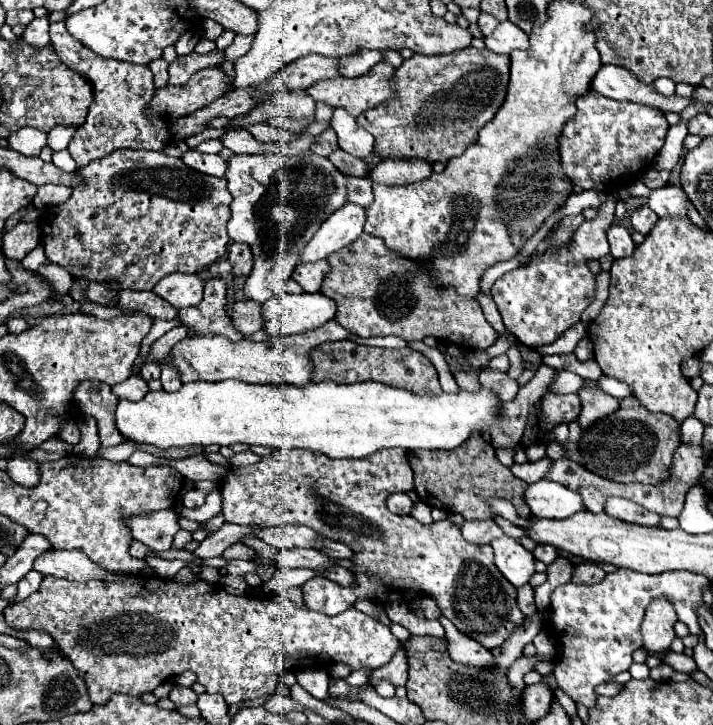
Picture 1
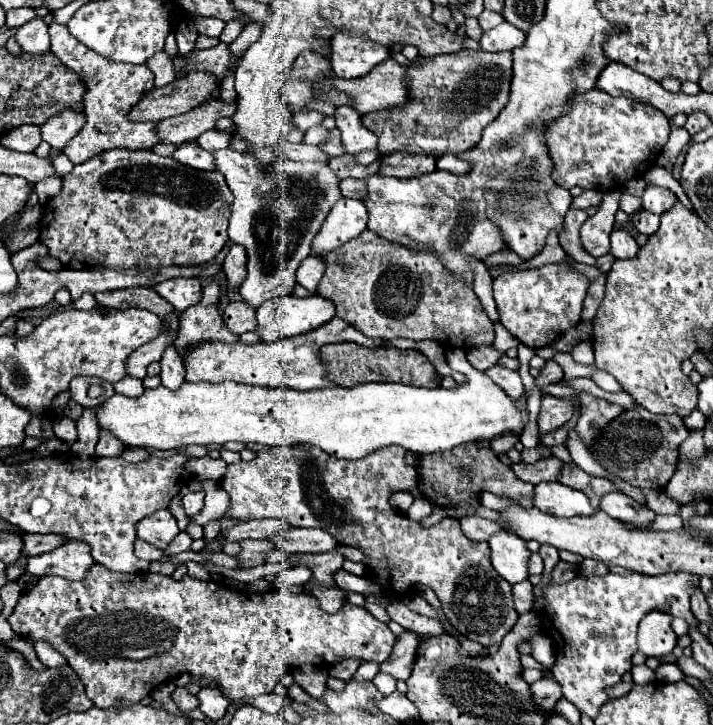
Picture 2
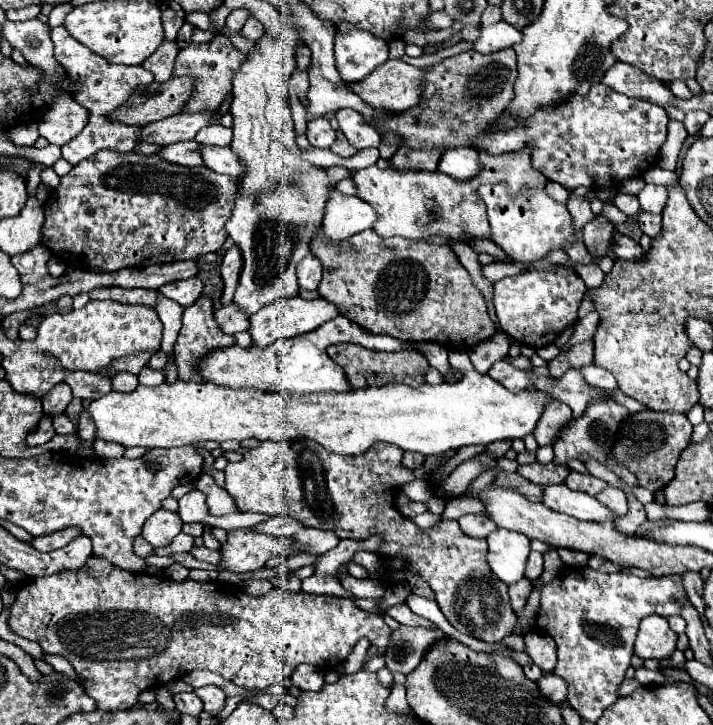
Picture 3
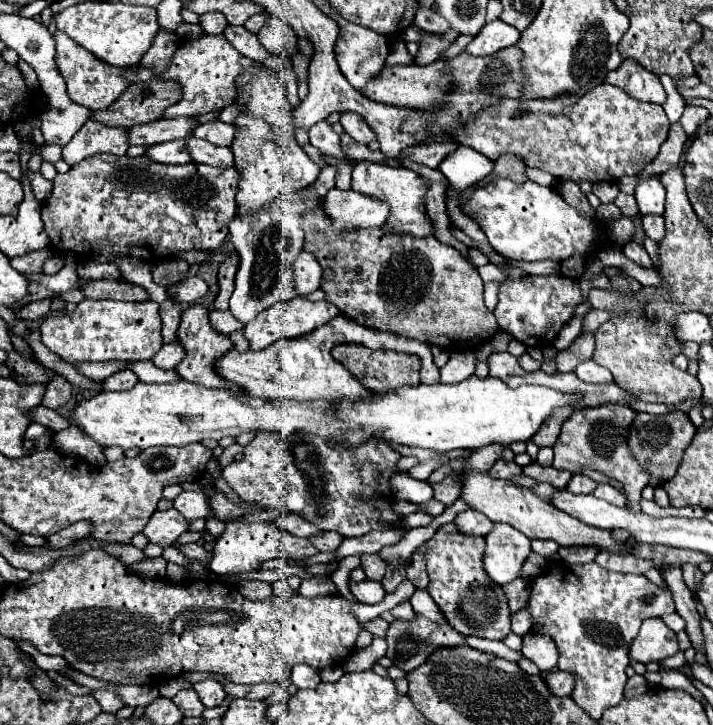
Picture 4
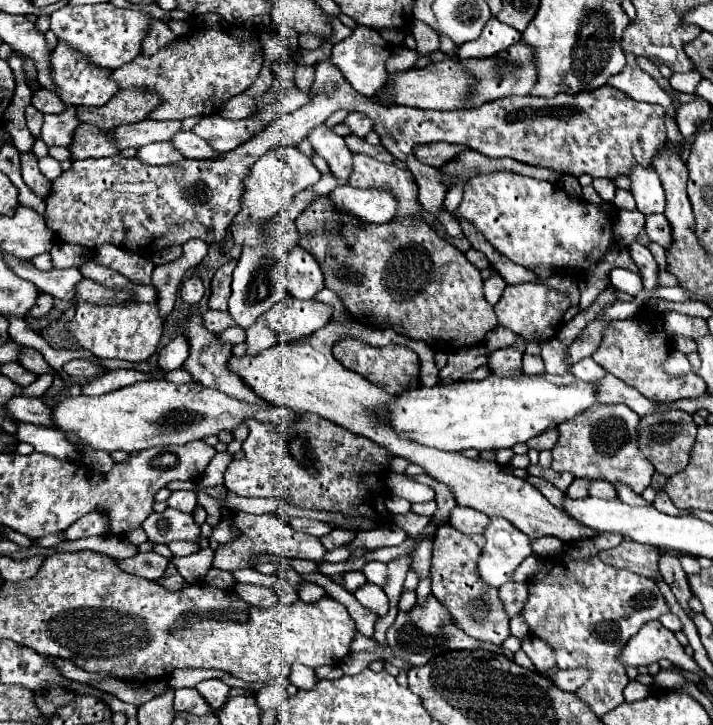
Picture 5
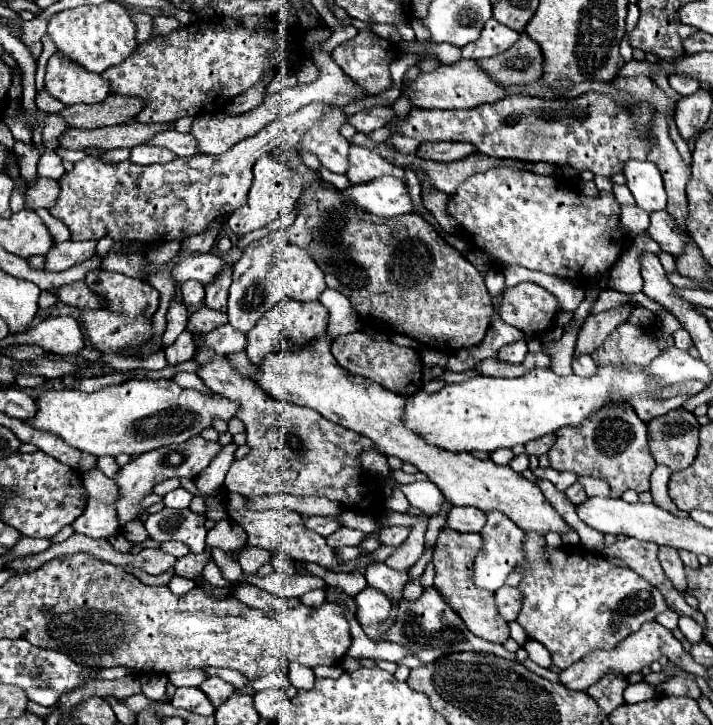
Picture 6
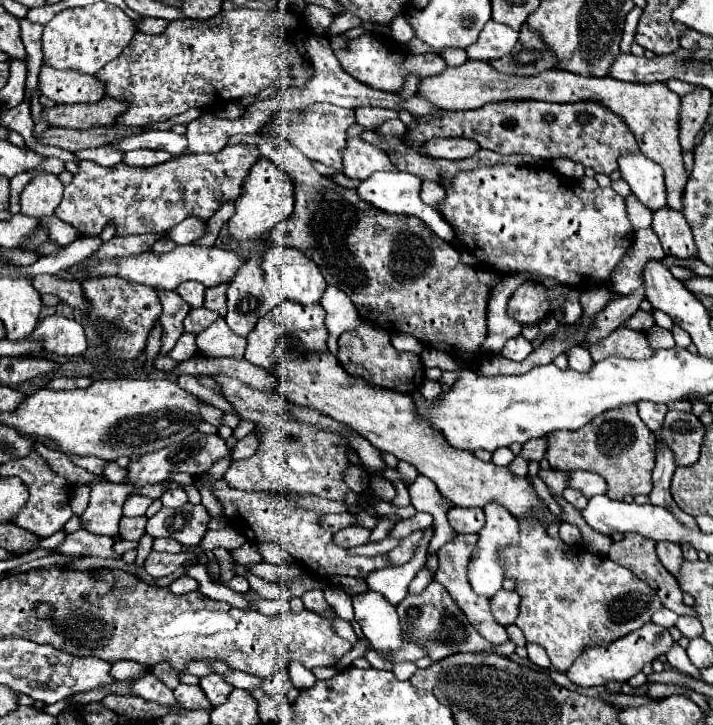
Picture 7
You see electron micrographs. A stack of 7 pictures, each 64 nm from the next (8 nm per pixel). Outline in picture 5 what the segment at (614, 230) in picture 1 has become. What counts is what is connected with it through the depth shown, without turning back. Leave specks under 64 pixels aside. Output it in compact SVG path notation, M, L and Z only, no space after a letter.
M638 242L630 244L630 256L632 260L636 262L638 270L640 270L640 276L642 276L642 282L644 282L644 288L646 290L656 290L660 288L658 284L658 264L654 260L654 256L650 254L650 250Z

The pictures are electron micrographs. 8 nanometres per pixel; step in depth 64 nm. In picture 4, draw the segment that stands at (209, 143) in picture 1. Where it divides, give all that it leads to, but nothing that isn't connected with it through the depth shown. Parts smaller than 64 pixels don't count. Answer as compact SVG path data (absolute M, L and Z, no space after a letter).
M212 120L212 122L206 122L206 124L196 126L192 134L194 134L196 138L208 140L210 144L232 148L234 138L236 138L236 132L238 132L236 124L226 124L226 122L222 122L222 120Z

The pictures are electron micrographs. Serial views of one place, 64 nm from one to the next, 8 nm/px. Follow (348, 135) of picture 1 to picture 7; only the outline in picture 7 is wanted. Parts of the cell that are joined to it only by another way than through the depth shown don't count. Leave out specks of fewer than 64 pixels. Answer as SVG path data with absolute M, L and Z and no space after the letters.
M372 106L356 108L356 122L362 124L362 126L366 126L366 128L380 126L380 124L384 124L386 120L396 118L396 116L398 116L396 110L384 110L384 108L372 108Z

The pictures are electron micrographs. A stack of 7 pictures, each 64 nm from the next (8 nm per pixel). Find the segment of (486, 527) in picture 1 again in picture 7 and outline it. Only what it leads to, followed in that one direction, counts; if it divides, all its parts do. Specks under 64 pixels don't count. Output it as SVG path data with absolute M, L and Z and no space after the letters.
M450 508L448 522L458 534L474 534L484 526L484 510L482 508Z

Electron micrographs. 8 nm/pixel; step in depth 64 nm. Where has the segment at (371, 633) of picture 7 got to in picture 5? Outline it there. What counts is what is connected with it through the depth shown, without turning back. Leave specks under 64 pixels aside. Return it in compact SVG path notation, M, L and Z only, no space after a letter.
M364 584L354 592L354 596L366 610L370 610L376 616L384 617L389 610L389 600L384 590L376 584Z

